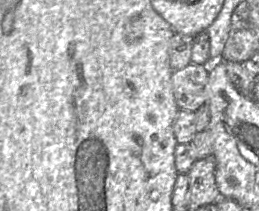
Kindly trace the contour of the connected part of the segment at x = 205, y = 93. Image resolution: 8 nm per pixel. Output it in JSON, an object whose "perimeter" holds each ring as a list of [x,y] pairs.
{"perimeter":[[[190,63],[183,69],[174,70],[172,89],[179,110],[196,112],[209,97],[209,65]]]}

